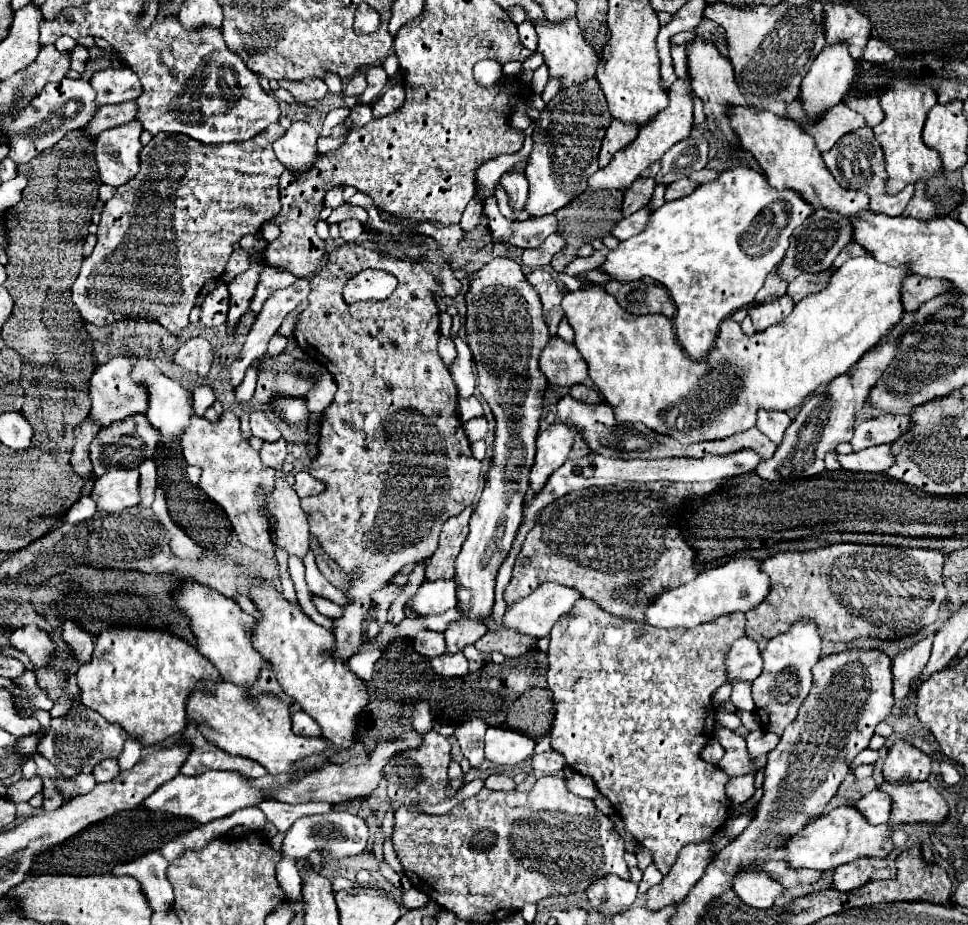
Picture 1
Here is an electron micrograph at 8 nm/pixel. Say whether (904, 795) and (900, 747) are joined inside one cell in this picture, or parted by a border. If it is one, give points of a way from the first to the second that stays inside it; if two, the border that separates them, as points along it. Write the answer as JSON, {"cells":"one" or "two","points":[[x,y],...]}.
{"cells":"two","points":[[885,781],[887,783],[901,783],[905,785],[913,785],[913,783],[916,782],[930,780]]}

